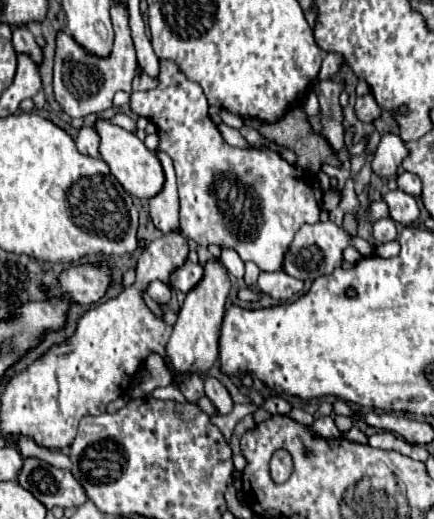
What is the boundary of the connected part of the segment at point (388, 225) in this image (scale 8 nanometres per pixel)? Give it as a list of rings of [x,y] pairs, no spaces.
[[[385,217],[385,219],[379,219],[373,223],[373,237],[377,243],[387,243],[387,241],[393,241],[397,239],[397,231],[395,231],[395,221]]]

